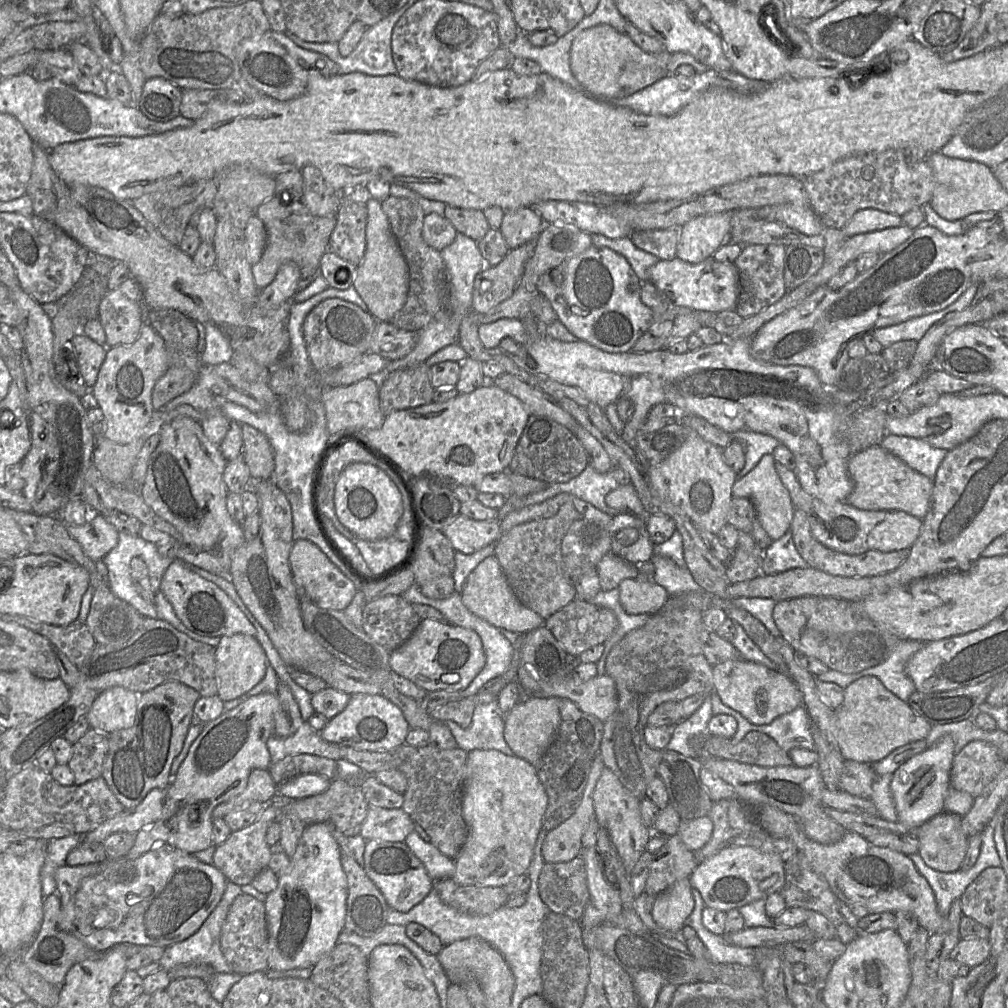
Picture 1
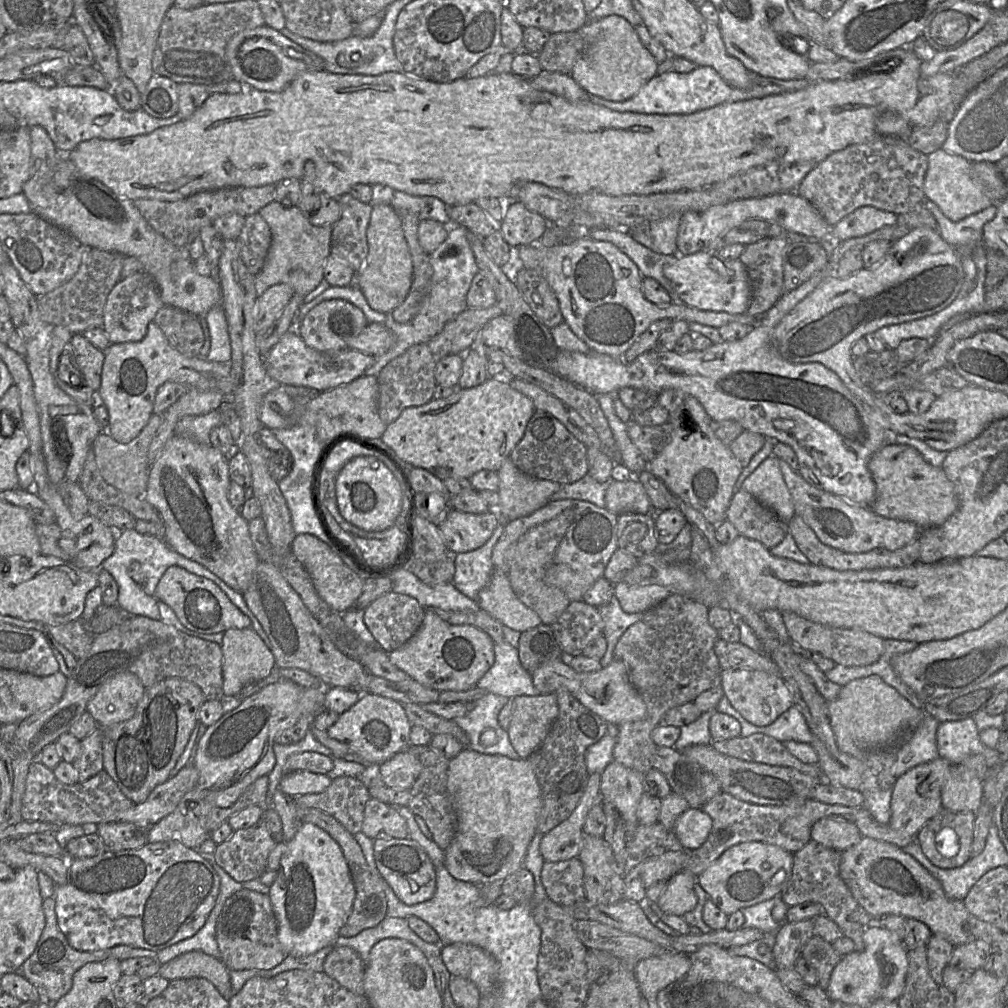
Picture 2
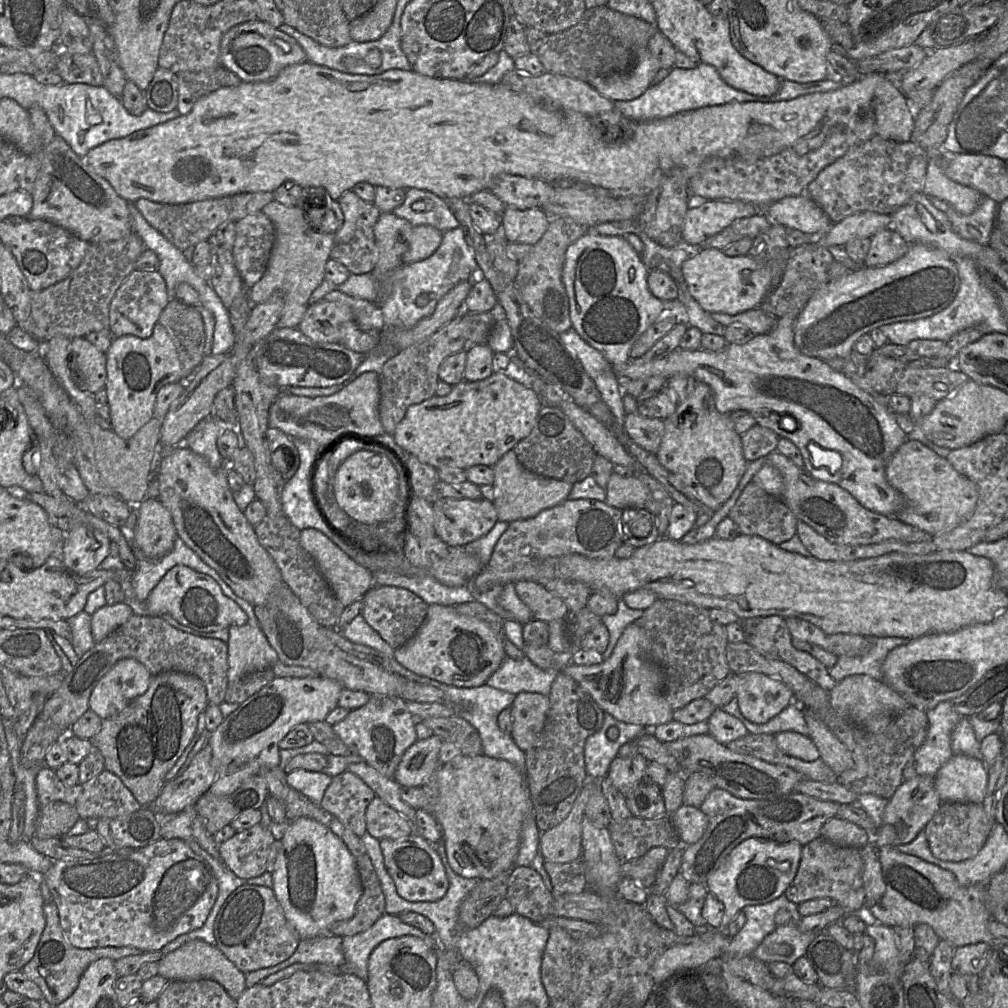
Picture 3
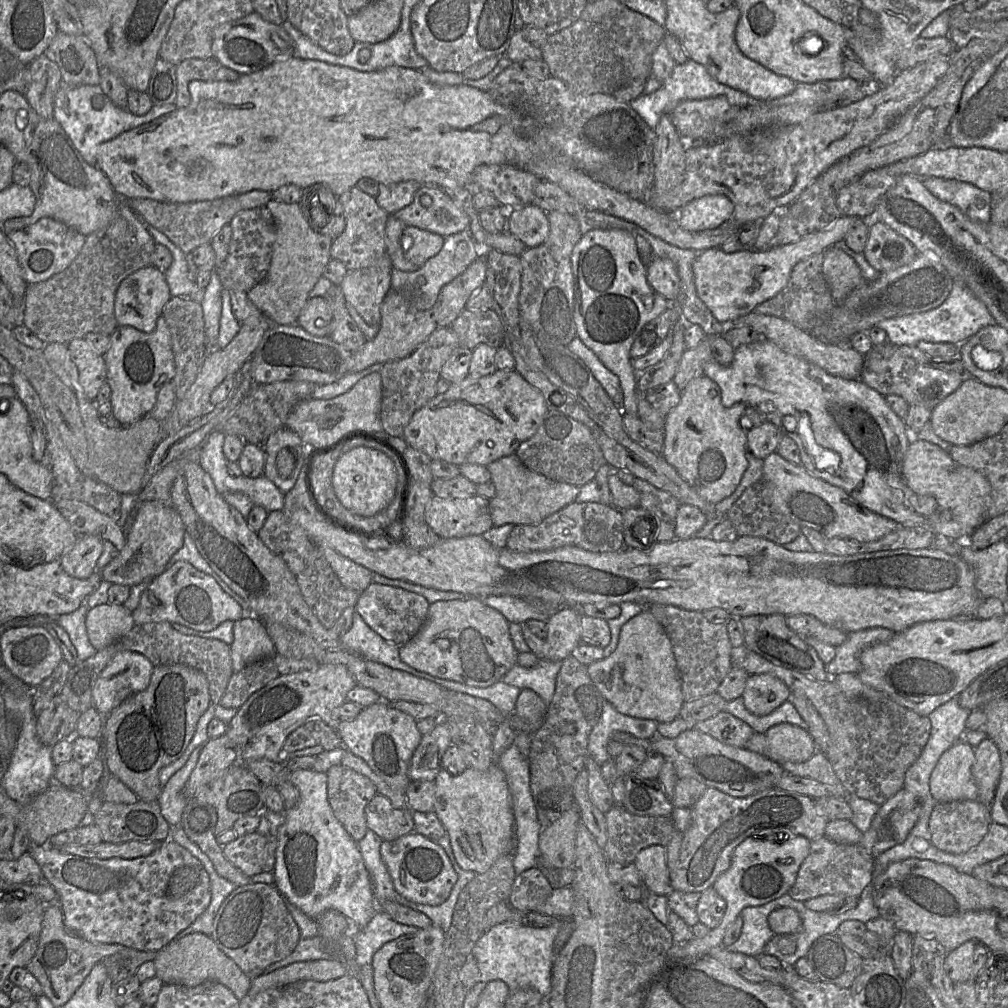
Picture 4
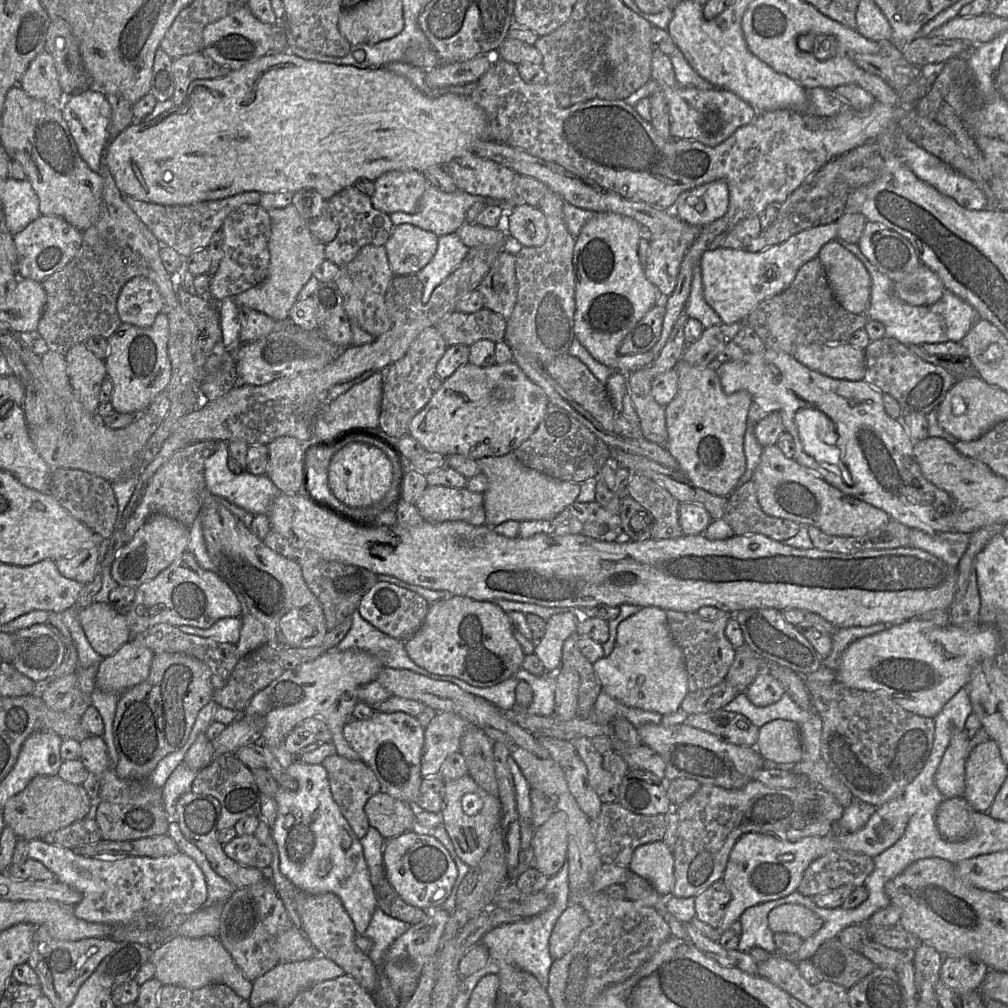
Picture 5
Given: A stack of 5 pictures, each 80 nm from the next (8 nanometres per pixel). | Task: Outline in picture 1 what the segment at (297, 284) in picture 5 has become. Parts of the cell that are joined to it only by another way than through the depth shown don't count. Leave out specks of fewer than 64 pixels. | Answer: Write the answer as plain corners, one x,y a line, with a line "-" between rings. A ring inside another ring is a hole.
276,196
266,200
256,210
255,215
264,223
267,232
267,241
261,259
252,265
254,282
259,290
268,286
275,278
280,266
288,261
295,262
301,271
298,289
304,289
319,273
320,259
329,250
329,239
336,225
336,217
318,217
310,213
302,201
283,204

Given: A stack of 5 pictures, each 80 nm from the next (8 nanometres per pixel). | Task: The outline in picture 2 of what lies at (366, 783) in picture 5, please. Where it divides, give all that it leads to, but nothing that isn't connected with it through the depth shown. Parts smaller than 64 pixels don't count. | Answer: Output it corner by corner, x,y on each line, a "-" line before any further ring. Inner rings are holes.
341,776
332,780
331,785
321,793
305,794
293,797
298,806
316,808
334,817
352,835
362,832
366,803
370,800
368,788
359,779
352,776

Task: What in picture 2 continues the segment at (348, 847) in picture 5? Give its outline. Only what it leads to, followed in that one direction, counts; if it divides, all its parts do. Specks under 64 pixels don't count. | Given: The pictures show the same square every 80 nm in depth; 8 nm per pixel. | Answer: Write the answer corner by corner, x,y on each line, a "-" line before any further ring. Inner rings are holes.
308,770
296,771
283,776
278,788
285,794
297,797
305,794
317,794
326,790
332,783
327,774
313,773
-
303,823
293,839
286,843
277,877
270,887
270,901
277,919
278,940
287,956
309,956
327,946
334,946
341,927
351,915
355,886
339,844
322,828

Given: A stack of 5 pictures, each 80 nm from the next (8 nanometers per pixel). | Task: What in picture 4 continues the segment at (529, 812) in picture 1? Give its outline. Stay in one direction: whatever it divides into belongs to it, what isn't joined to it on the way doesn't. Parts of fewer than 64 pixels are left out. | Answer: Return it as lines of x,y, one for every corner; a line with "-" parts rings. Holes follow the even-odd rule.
492,763
486,771
467,767
461,774
452,775
441,768
434,779
436,792
433,812
436,814
447,835
456,861
464,870
476,874
486,872
497,858
511,854
514,850
515,818
512,799
506,776
498,763

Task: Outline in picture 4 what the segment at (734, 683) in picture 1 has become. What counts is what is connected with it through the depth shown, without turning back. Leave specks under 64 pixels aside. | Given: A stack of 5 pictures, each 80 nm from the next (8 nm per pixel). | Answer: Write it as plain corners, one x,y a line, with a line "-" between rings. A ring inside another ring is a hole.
771,674
748,676
741,698
746,709
757,716
770,714
785,701
791,701
791,690

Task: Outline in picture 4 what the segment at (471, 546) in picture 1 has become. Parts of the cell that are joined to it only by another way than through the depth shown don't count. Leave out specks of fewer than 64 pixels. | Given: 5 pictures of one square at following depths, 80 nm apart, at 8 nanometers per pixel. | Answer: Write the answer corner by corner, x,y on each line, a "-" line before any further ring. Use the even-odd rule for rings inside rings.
480,495
467,498
432,496
424,521
441,539
482,536
493,527
489,500

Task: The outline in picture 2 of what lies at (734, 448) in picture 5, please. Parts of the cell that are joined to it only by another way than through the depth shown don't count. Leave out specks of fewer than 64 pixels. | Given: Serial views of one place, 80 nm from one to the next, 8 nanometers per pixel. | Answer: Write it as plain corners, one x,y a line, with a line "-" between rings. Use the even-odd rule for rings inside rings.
687,396
683,404
670,413
668,422
673,426
671,441
654,460
648,463
648,470
661,479
673,495
690,504
717,528
726,520
726,512
735,493
735,484
743,471
743,467
733,455
729,445
724,444
715,435
711,427
712,421
699,400
693,396

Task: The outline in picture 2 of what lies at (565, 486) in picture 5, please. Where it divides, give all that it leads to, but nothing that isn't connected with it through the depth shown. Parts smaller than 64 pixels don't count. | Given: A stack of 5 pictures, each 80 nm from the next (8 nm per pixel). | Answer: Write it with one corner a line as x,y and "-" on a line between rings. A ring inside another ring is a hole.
510,458
496,472
499,478
500,497
496,513
513,521
529,516
550,502
561,484
533,478
522,473

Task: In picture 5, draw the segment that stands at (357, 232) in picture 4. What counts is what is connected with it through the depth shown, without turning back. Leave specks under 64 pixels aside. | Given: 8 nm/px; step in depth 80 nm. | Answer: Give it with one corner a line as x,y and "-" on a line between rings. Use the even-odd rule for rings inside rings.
350,186
330,199
330,204
339,223
339,233
335,239
325,245
325,258
342,267
352,261
365,245
384,246
390,238
394,224
388,213
374,208
371,197

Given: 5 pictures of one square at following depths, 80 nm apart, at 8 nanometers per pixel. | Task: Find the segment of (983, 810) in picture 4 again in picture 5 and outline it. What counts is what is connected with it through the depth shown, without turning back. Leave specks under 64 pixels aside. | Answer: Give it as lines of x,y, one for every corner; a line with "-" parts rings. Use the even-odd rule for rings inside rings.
964,797
944,799
935,813
935,825
941,837
949,842
958,842
972,835
974,811

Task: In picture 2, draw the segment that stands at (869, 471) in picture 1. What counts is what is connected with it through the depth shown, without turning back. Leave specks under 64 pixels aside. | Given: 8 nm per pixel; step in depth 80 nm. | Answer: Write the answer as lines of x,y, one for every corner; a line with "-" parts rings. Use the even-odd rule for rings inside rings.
887,443
869,460
868,469
876,486
876,496
869,508
885,518
909,521
921,529
941,526
959,506
954,484
942,467
925,461
913,447

